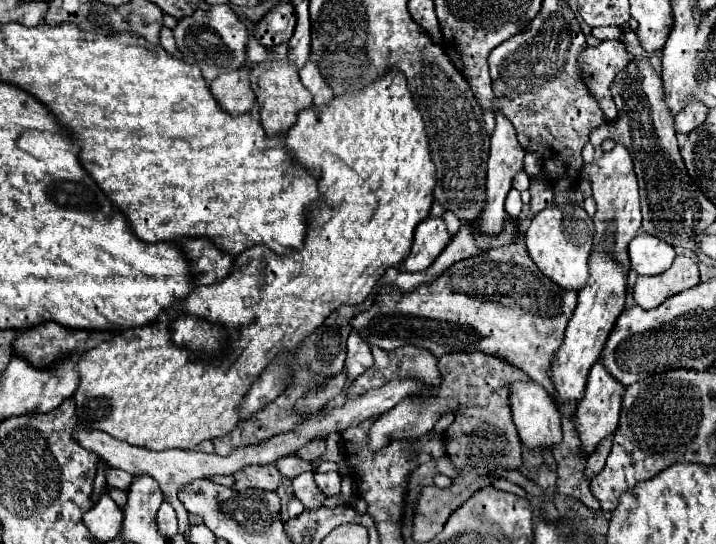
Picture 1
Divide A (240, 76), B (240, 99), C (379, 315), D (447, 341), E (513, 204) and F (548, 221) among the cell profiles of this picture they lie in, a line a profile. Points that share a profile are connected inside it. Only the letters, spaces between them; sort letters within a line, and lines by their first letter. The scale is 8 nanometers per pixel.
A B
C D
E
F

